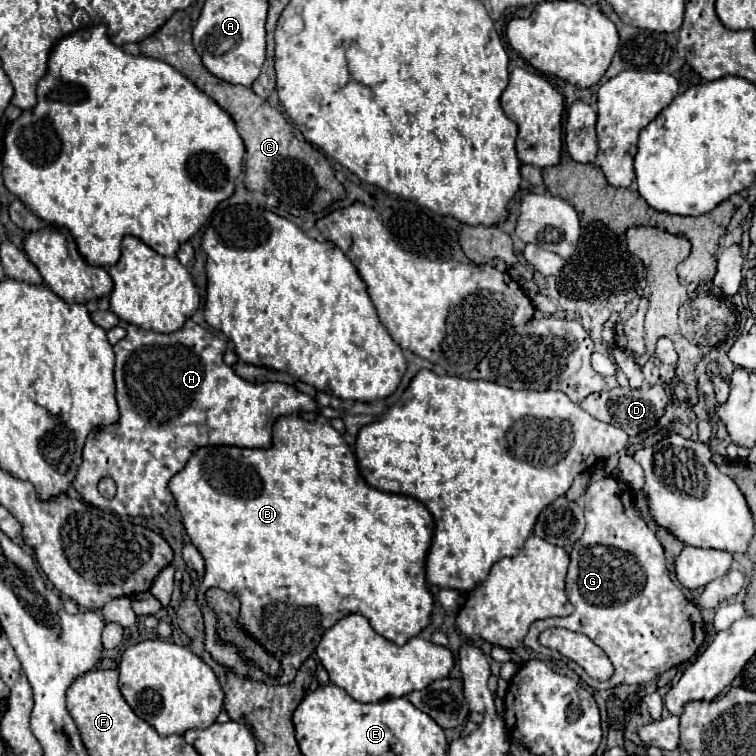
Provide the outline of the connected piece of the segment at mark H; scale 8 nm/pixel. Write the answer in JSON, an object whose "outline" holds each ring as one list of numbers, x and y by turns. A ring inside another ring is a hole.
{"outline":[[192,319,184,323,182,329,176,333,156,333,136,325,128,325,126,337,114,345,116,353,116,401,120,409,120,419,112,425,96,427,86,437,82,463,78,467,76,479,72,487,78,495,98,507,98,509,112,509,118,515,130,517,156,517,164,515,174,501,170,493,170,479,180,473,188,459,200,447,208,445,232,445,232,447,248,447,248,449,268,449,272,447,272,427,278,417,284,415,298,415,298,413,318,413,318,403,292,385,286,383,246,383,224,363,222,355,226,349,226,341,200,325],[110,477,114,479,118,493,114,499,104,499,98,493,98,481]]}

